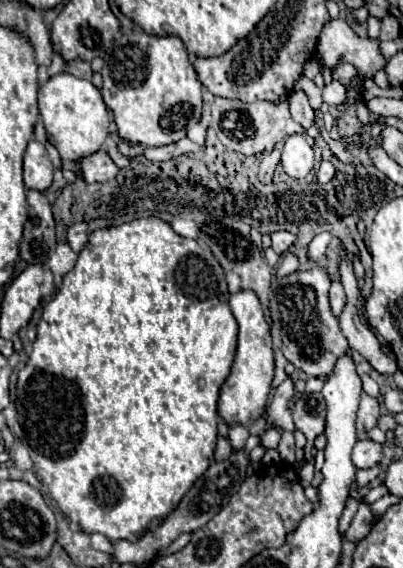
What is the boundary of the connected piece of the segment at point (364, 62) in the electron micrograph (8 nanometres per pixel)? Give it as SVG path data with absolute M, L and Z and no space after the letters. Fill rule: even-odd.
M330 20L326 24L318 40L318 56L328 70L334 70L340 60L351 63L362 80L372 78L386 64L378 52L378 40L358 36L344 20Z

